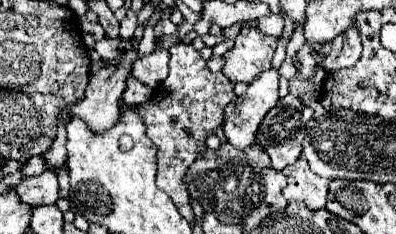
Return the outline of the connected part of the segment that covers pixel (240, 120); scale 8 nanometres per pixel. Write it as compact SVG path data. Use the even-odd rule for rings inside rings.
M269 69L259 79L249 83L245 95L235 97L225 107L223 133L233 147L247 149L255 143L255 133L259 129L259 123L263 121L263 115L267 115L267 111L279 101L277 91L279 71Z

